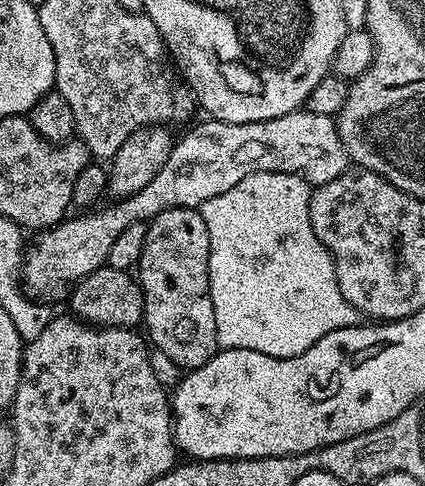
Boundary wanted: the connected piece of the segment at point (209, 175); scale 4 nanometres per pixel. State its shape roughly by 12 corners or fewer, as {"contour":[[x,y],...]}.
{"contour":[[333,116],[204,121],[142,192],[39,231],[22,282],[48,304],[130,224],[199,208],[251,174],[342,176]]}

